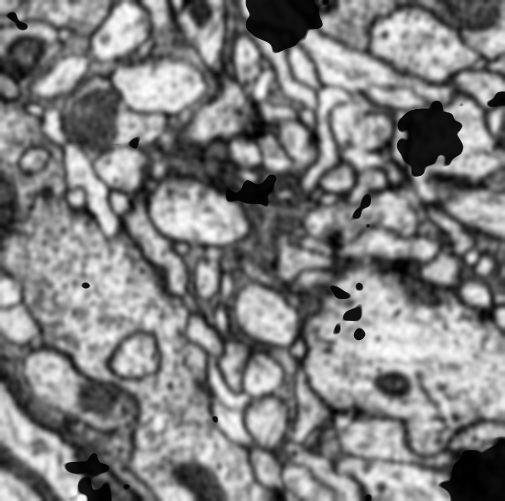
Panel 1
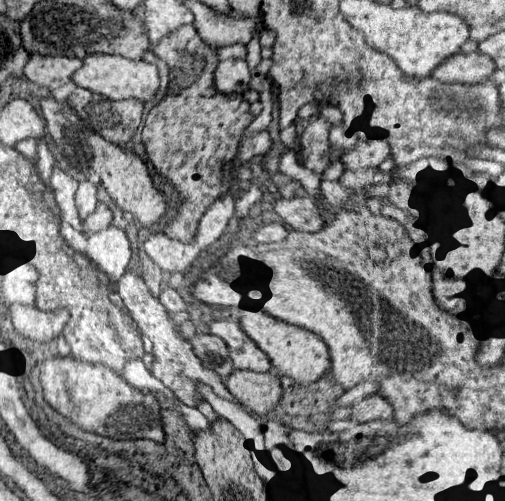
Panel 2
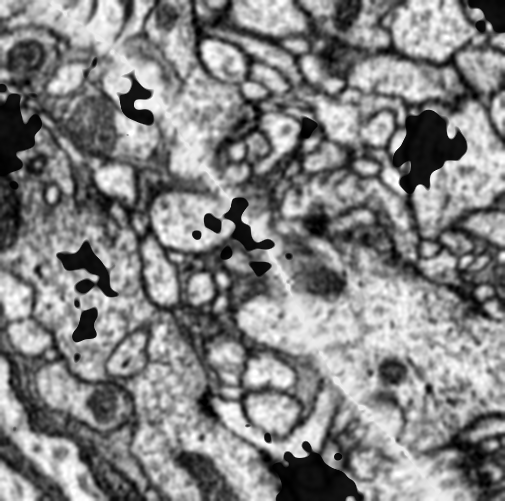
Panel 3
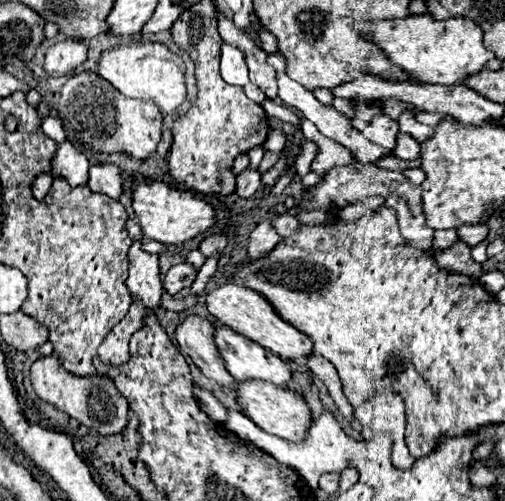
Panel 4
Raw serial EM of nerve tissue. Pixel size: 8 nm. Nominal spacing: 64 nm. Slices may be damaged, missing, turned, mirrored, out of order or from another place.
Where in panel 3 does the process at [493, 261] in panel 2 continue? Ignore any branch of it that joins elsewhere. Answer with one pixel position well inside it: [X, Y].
[457, 168]

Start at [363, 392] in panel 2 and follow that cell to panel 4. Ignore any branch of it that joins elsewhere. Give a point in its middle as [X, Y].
[364, 413]

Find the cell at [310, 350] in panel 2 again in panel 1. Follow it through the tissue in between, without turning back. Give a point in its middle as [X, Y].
[262, 311]

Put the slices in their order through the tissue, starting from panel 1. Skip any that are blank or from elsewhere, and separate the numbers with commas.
1, 3, 4, 2

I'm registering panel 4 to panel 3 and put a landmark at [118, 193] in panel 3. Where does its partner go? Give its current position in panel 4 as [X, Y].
[111, 190]

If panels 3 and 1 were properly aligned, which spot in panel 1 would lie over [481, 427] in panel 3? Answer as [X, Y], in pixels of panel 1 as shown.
[483, 435]

